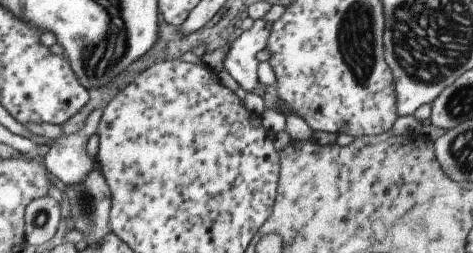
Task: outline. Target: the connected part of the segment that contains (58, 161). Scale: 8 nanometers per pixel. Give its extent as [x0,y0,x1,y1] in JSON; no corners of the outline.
[26,107,103,185]

